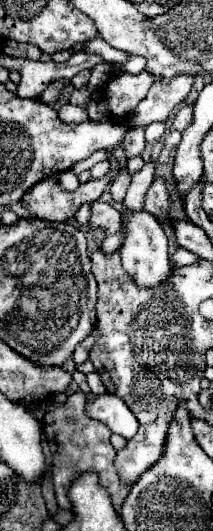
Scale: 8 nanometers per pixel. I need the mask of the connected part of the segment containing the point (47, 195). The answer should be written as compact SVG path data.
M112 172L110 176L84 182L76 192L64 192L60 190L56 178L46 178L40 180L40 184L36 184L22 198L22 204L36 218L52 220L52 222L70 222L80 206L96 202L102 196L102 192L108 190L110 180L112 180Z

